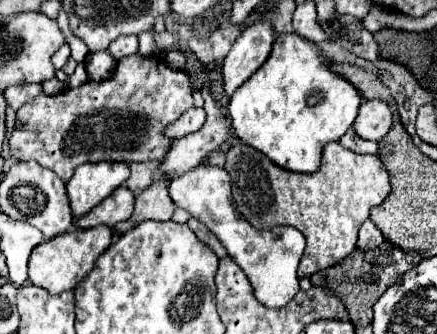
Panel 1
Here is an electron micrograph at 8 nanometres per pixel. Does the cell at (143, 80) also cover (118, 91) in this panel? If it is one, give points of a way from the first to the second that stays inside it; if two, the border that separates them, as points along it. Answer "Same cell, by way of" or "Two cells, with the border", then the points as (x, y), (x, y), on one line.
Same cell, by way of (130, 84)

